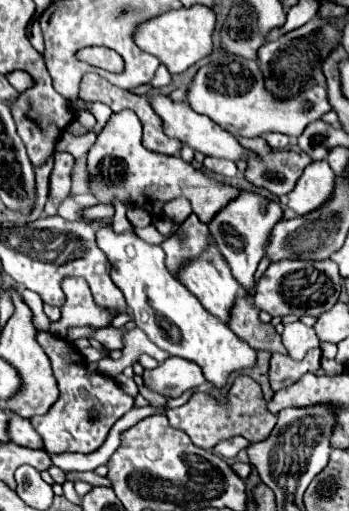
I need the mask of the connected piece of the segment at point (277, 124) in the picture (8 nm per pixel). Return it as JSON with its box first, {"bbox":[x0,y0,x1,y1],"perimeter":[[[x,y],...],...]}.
{"bbox":[186,55,332,137],"perimeter":[[[224,55],[218,61],[210,61],[208,65],[200,67],[192,83],[188,85],[186,101],[196,113],[208,115],[222,129],[230,133],[234,131],[234,135],[240,137],[258,137],[268,131],[298,137],[308,123],[320,119],[324,113],[332,109],[328,103],[326,87],[310,87],[308,91],[302,91],[300,95],[284,101],[274,99],[264,89],[264,79],[260,75],[256,61],[236,55]]]}

